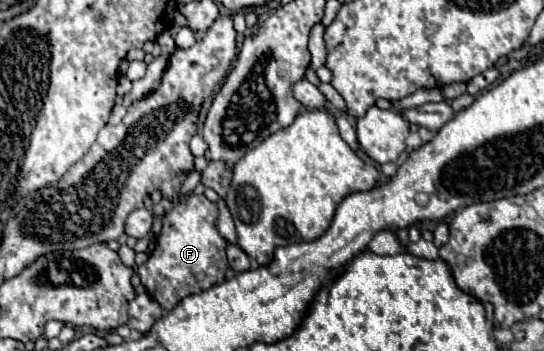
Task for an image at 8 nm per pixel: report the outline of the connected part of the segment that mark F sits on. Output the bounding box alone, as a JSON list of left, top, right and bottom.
[139,195,229,309]

